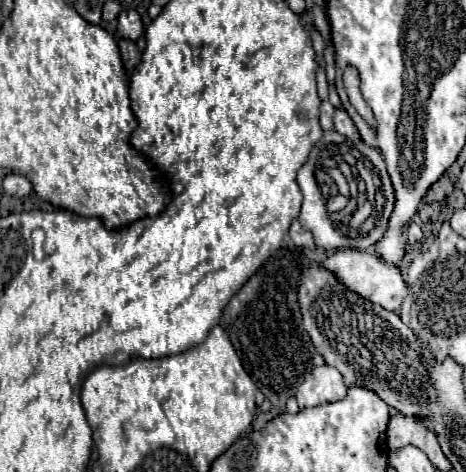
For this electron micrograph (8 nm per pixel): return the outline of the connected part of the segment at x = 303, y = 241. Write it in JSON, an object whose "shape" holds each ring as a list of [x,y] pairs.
{"shape":[[[294,220],[294,222],[290,224],[290,238],[292,238],[292,242],[294,242],[296,246],[310,248],[310,250],[314,250],[314,248],[316,248],[312,234],[310,234],[308,230],[304,230],[304,228],[300,226],[300,222],[298,222],[298,220]]]}

